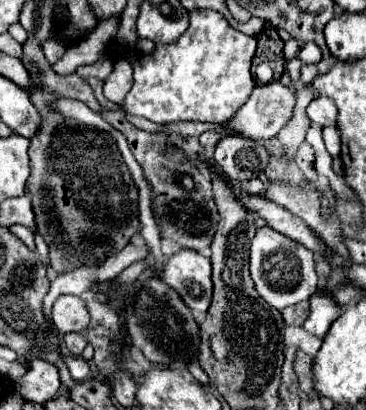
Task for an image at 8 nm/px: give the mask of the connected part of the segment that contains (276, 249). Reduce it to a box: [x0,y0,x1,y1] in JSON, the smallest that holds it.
[250,227,318,309]

